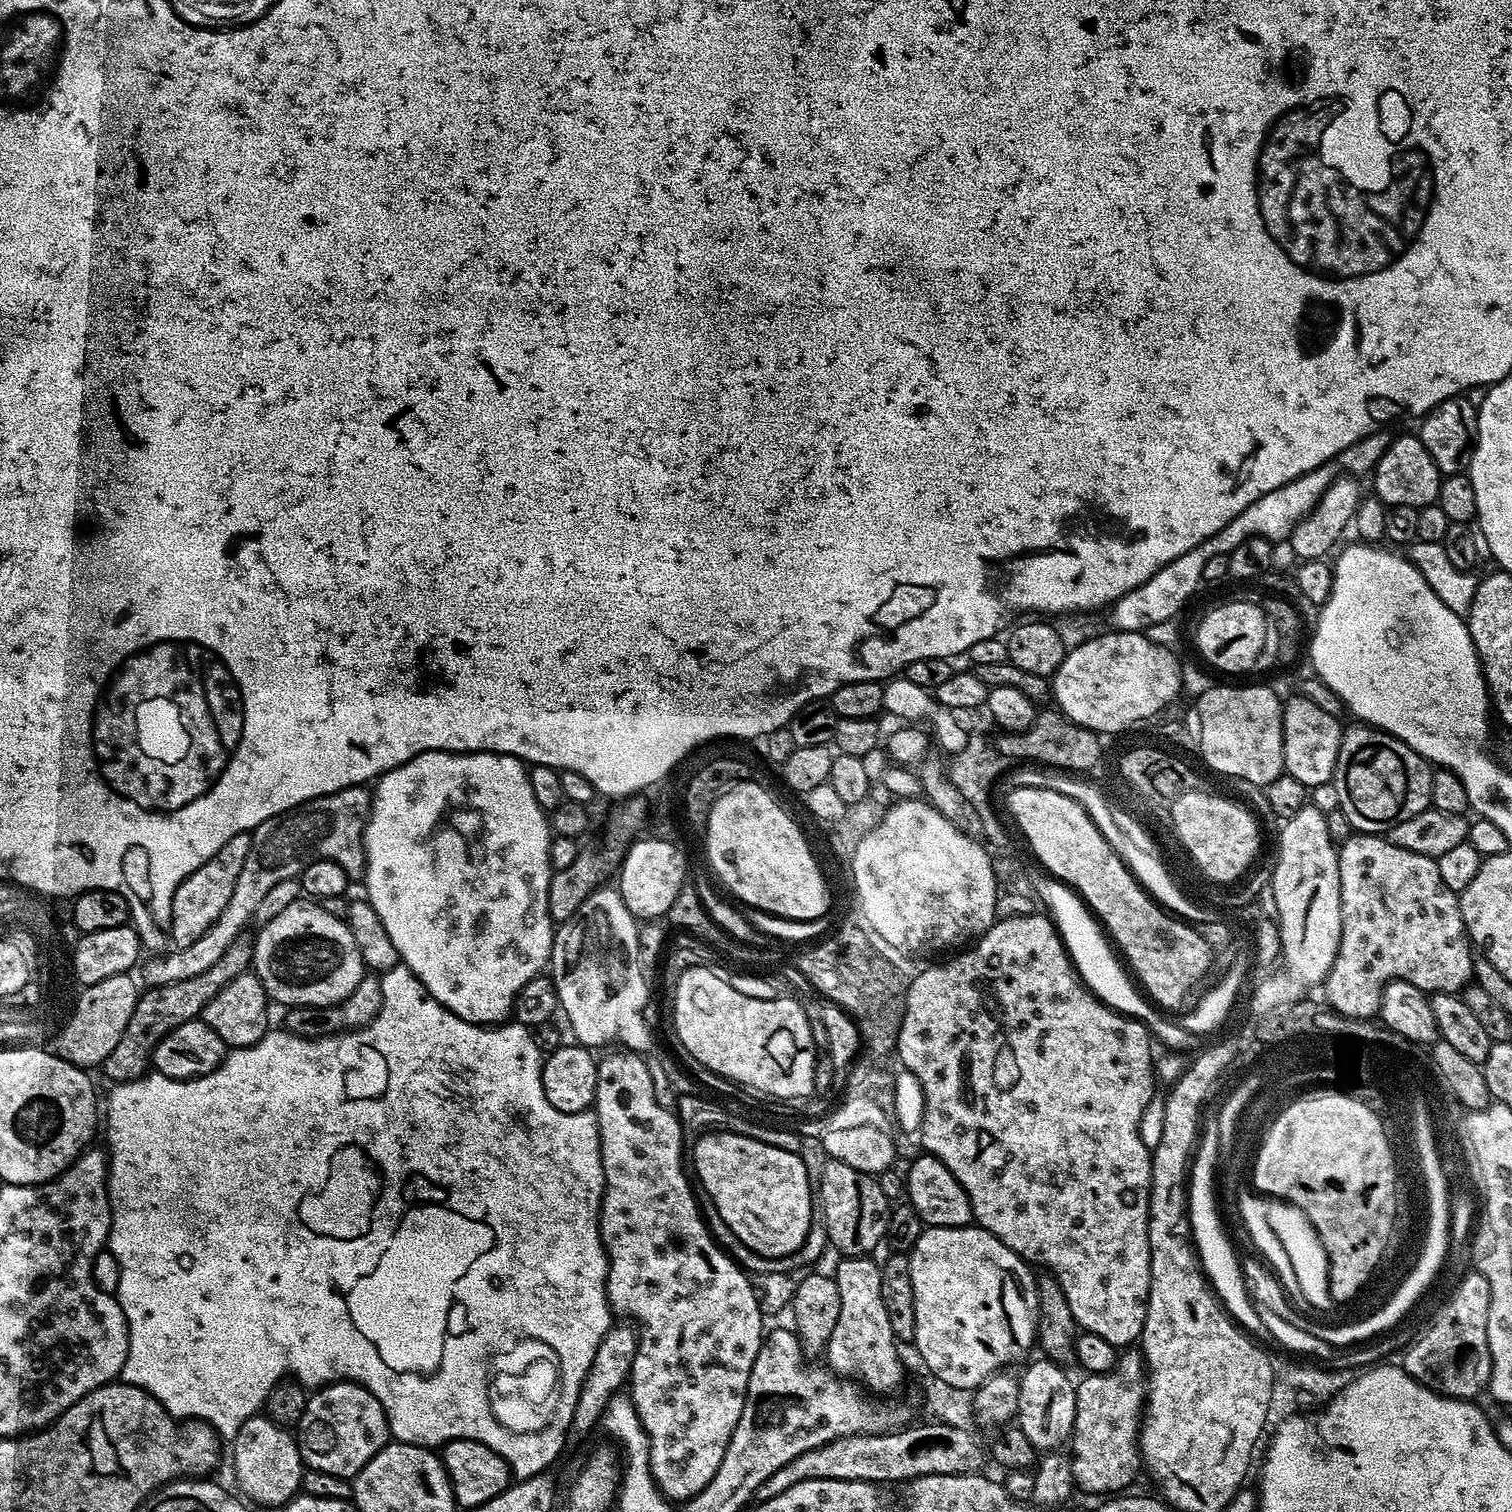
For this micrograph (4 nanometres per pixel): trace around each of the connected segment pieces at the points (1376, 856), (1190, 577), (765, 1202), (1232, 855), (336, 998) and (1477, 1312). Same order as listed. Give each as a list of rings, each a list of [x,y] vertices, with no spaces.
[[[1352,834],[1352,837],[1338,848],[1340,858],[1340,901],[1342,902],[1342,938],[1338,946],[1338,954],[1334,958],[1334,966],[1328,971],[1327,978],[1322,985],[1322,993],[1328,999],[1327,1007],[1334,1013],[1340,1013],[1352,1020],[1365,1020],[1375,1017],[1380,1010],[1380,999],[1384,988],[1392,980],[1405,980],[1414,986],[1418,986],[1426,994],[1433,992],[1459,993],[1459,988],[1464,988],[1473,979],[1472,961],[1474,959],[1474,948],[1464,930],[1462,914],[1460,913],[1460,897],[1451,892],[1442,882],[1442,874],[1438,874],[1438,866],[1431,856],[1414,854],[1410,850],[1402,850],[1402,846],[1394,846],[1380,834]]]
[[[1332,462],[1323,464],[1321,468],[1302,474],[1297,480],[1291,480],[1286,486],[1278,486],[1278,490],[1270,490],[1262,494],[1258,502],[1246,506],[1246,510],[1242,510],[1242,514],[1238,514],[1238,518],[1231,520],[1225,528],[1218,530],[1218,534],[1206,538],[1206,542],[1198,542],[1194,550],[1186,550],[1186,554],[1162,566],[1162,570],[1158,570],[1154,578],[1142,582],[1142,586],[1118,598],[1107,609],[1106,615],[1112,623],[1109,625],[1118,632],[1147,633],[1150,626],[1158,626],[1158,622],[1166,622],[1179,617],[1178,614],[1183,610],[1184,603],[1195,594],[1196,587],[1205,583],[1202,566],[1206,566],[1206,562],[1210,562],[1214,554],[1227,556],[1238,546],[1242,546],[1242,542],[1255,536],[1261,536],[1271,542],[1289,539],[1293,530],[1296,529],[1297,522],[1312,511],[1312,507],[1319,502],[1322,494],[1336,479],[1338,475],[1336,466]]]
[[[709,1132],[697,1139],[692,1148],[690,1164],[696,1167],[695,1179],[713,1198],[718,1214],[751,1251],[764,1257],[792,1255],[803,1246],[810,1230],[814,1190],[807,1178],[802,1158],[790,1150],[778,1150],[761,1140],[733,1132]]]
[[[1194,791],[1191,796],[1184,796],[1179,803],[1175,803],[1173,829],[1180,831],[1183,837],[1180,845],[1190,857],[1191,863],[1196,868],[1200,867],[1199,871],[1205,877],[1208,875],[1220,884],[1228,884],[1251,866],[1260,848],[1260,828],[1242,805],[1204,791]]]
[[[301,898],[286,906],[278,918],[263,924],[259,931],[254,936],[252,963],[269,1001],[276,1003],[277,1000],[283,1006],[294,1008],[330,1006],[342,1002],[342,998],[346,998],[346,994],[350,994],[366,974],[362,954],[358,954],[358,942],[354,942],[354,934],[350,934],[347,923],[334,918],[334,914],[324,909],[323,903],[311,898]]]
[[[1478,1270],[1468,1272],[1460,1280],[1460,1285],[1452,1292],[1452,1297],[1440,1308],[1440,1313],[1432,1320],[1432,1325],[1417,1338],[1408,1353],[1403,1353],[1402,1367],[1420,1384],[1442,1396],[1453,1396],[1455,1400],[1477,1399],[1476,1395],[1487,1389],[1492,1373],[1492,1355],[1490,1342],[1486,1338],[1486,1318],[1490,1310],[1490,1282]]]

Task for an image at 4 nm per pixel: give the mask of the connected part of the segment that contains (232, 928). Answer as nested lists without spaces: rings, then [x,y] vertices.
[[[367,787],[343,788],[329,796],[318,796],[307,800],[296,808],[286,810],[258,827],[252,829],[252,845],[250,854],[246,854],[246,863],[242,866],[242,874],[238,874],[238,882],[234,882],[234,894],[230,894],[230,902],[222,914],[198,938],[198,942],[190,942],[185,948],[173,947],[171,950],[153,955],[153,960],[145,959],[144,976],[152,986],[183,982],[185,978],[194,978],[194,974],[202,974],[202,970],[210,970],[234,938],[245,935],[244,928],[253,923],[262,898],[270,894],[270,889],[277,882],[299,877],[300,871],[310,860],[333,860],[346,870],[350,878],[364,875],[364,827],[368,824],[368,814],[372,811],[372,793]]]

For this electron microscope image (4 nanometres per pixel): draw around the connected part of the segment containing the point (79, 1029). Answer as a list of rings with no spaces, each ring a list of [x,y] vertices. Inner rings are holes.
[[[125,974],[114,978],[102,978],[102,982],[94,982],[76,1000],[77,1016],[72,1020],[68,1032],[55,1041],[55,1051],[66,1062],[85,1070],[103,1065],[104,1059],[118,1046],[118,1038],[126,1030],[126,1022],[130,1022],[130,1014],[134,1014],[134,1006],[138,999],[138,987],[131,975]]]

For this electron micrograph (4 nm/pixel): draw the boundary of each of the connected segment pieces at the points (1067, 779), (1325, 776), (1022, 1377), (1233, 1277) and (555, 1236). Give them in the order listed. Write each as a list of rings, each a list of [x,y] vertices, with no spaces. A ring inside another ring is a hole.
[[[1014,766],[1011,768],[998,778],[996,783],[998,790],[1002,789],[1002,792],[1009,792],[1018,788],[1040,788],[1054,790],[1056,793],[1070,797],[1072,801],[1076,801],[1083,806],[1083,809],[1086,810],[1089,818],[1095,822],[1095,825],[1098,826],[1100,832],[1103,833],[1109,841],[1115,841],[1114,847],[1129,868],[1130,873],[1137,881],[1139,881],[1141,887],[1144,888],[1144,890],[1148,892],[1162,908],[1191,923],[1210,921],[1214,918],[1213,913],[1205,911],[1203,914],[1200,914],[1198,910],[1194,910],[1190,904],[1187,904],[1187,902],[1184,902],[1184,900],[1180,898],[1180,894],[1174,890],[1171,880],[1168,880],[1168,876],[1166,876],[1162,868],[1160,868],[1161,864],[1158,864],[1158,862],[1150,858],[1150,856],[1142,854],[1140,850],[1136,850],[1135,845],[1131,845],[1128,840],[1124,838],[1119,839],[1117,828],[1114,826],[1107,808],[1104,808],[1102,800],[1098,798],[1098,793],[1101,789],[1097,785],[1092,786],[1090,783],[1082,781],[1084,780],[1082,778],[1069,776],[1045,768],[1040,769],[1036,766]],[[1011,768],[1014,769],[1011,770]]]
[[[1293,694],[1283,701],[1284,725],[1284,772],[1298,778],[1309,790],[1320,783],[1331,781],[1336,774],[1336,759],[1340,749],[1342,735],[1341,721],[1335,716],[1326,714],[1326,710],[1314,706],[1310,698]]]
[[[1039,1359],[1024,1373],[1019,1373],[1020,1393],[1014,1420],[1033,1446],[1041,1453],[1046,1453],[1063,1449],[1072,1439],[1076,1417],[1076,1386],[1071,1384],[1067,1371],[1055,1360]]]
[[[1221,1213],[1215,1216],[1187,1216],[1191,1222],[1192,1241],[1196,1247],[1197,1256],[1203,1266],[1204,1274],[1216,1293],[1217,1299],[1224,1305],[1229,1317],[1251,1337],[1258,1340],[1269,1337],[1266,1326],[1262,1324],[1259,1314],[1253,1308],[1253,1299],[1248,1289],[1248,1283],[1243,1274],[1240,1256],[1237,1256],[1225,1230],[1222,1228]]]
[[[403,966],[391,968],[389,972],[383,973],[380,985],[382,986],[382,1010],[378,1018],[374,1018],[374,1022],[370,1022],[364,1028],[343,1032],[337,1036],[323,1036],[317,1040],[295,1036],[283,1030],[277,1032],[269,1030],[257,1044],[231,1049],[220,1066],[205,1076],[197,1076],[191,1080],[175,1080],[152,1070],[136,1080],[128,1080],[124,1084],[116,1084],[113,1087],[113,1092],[108,1096],[108,1148],[106,1147],[108,1201],[112,1211],[112,1225],[108,1231],[106,1248],[114,1254],[114,1258],[118,1258],[118,1266],[122,1270],[122,1278],[118,1278],[118,1290],[114,1295],[128,1323],[128,1353],[119,1379],[125,1384],[133,1384],[149,1392],[171,1416],[181,1422],[205,1420],[221,1438],[235,1438],[238,1430],[247,1420],[257,1415],[267,1405],[270,1390],[274,1390],[285,1378],[291,1377],[295,1383],[308,1390],[323,1388],[326,1384],[337,1382],[360,1384],[366,1390],[370,1390],[370,1394],[374,1394],[378,1402],[382,1402],[382,1410],[388,1419],[388,1430],[393,1441],[433,1450],[449,1444],[451,1440],[482,1442],[490,1446],[494,1454],[502,1454],[502,1458],[512,1470],[513,1477],[528,1480],[532,1476],[547,1473],[548,1467],[559,1458],[564,1443],[570,1440],[570,1429],[580,1387],[583,1386],[583,1380],[590,1370],[599,1343],[614,1323],[614,1313],[608,1302],[608,1255],[604,1253],[604,1243],[600,1237],[600,1207],[604,1201],[600,1127],[596,1121],[595,1111],[563,1112],[554,1110],[554,1106],[550,1106],[546,1098],[546,1090],[542,1090],[540,1077],[542,1051],[540,1052],[535,1038],[532,1037],[535,1036],[533,1029],[515,1022],[505,1022],[495,1026],[466,1022],[437,1002],[428,993],[421,980],[409,968]],[[520,1344],[540,1344],[540,1348],[548,1348],[548,1352],[552,1352],[552,1360],[556,1360],[556,1384],[552,1384],[552,1408],[548,1408],[548,1420],[544,1420],[540,1428],[508,1428],[508,1424],[504,1424],[504,1420],[496,1416],[496,1404],[492,1404],[492,1380],[496,1380],[496,1364],[500,1364],[500,1360],[504,1360],[508,1352],[516,1352]]]

